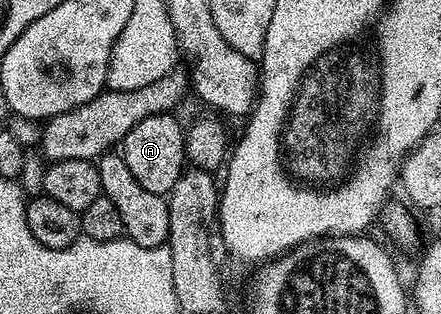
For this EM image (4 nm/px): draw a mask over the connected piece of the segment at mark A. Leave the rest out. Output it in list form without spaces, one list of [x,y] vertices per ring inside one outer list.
[[[156,113],[131,127],[121,140],[119,156],[127,163],[131,175],[143,191],[151,191],[156,197],[165,197],[179,183],[187,168],[185,159],[185,129],[176,121],[173,113]]]

